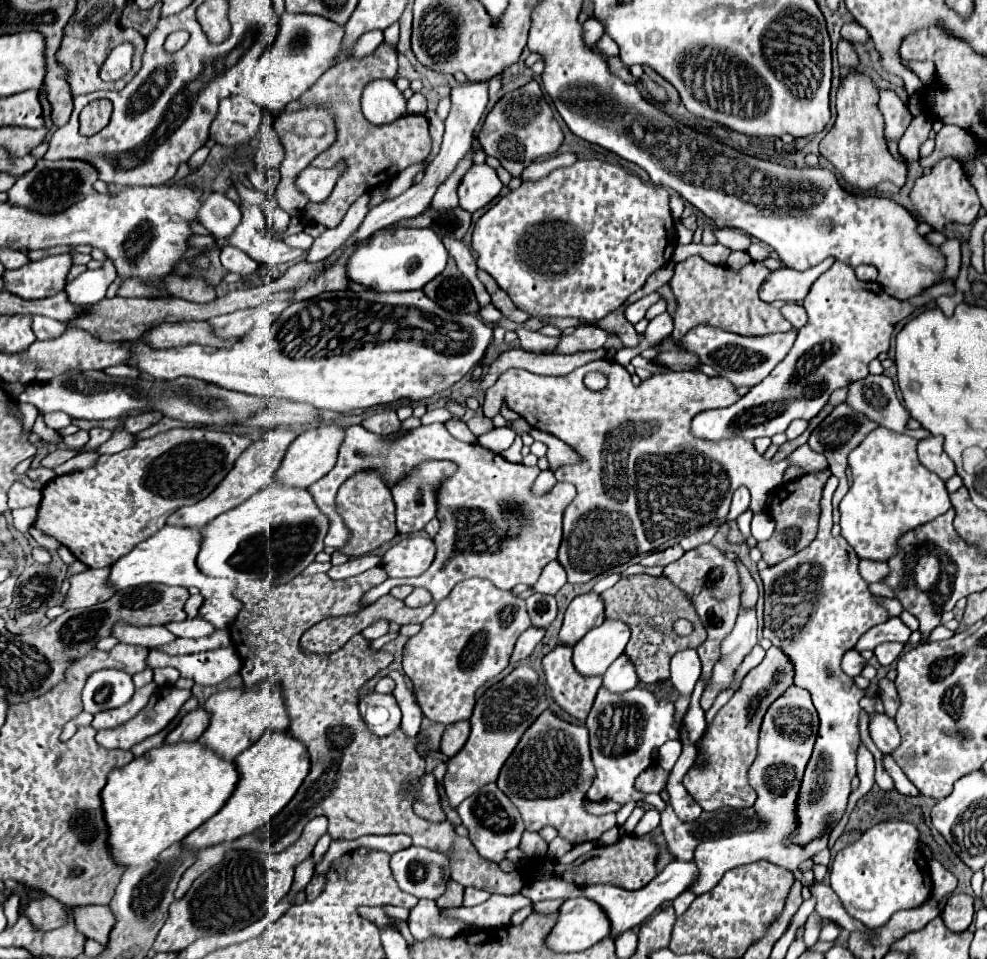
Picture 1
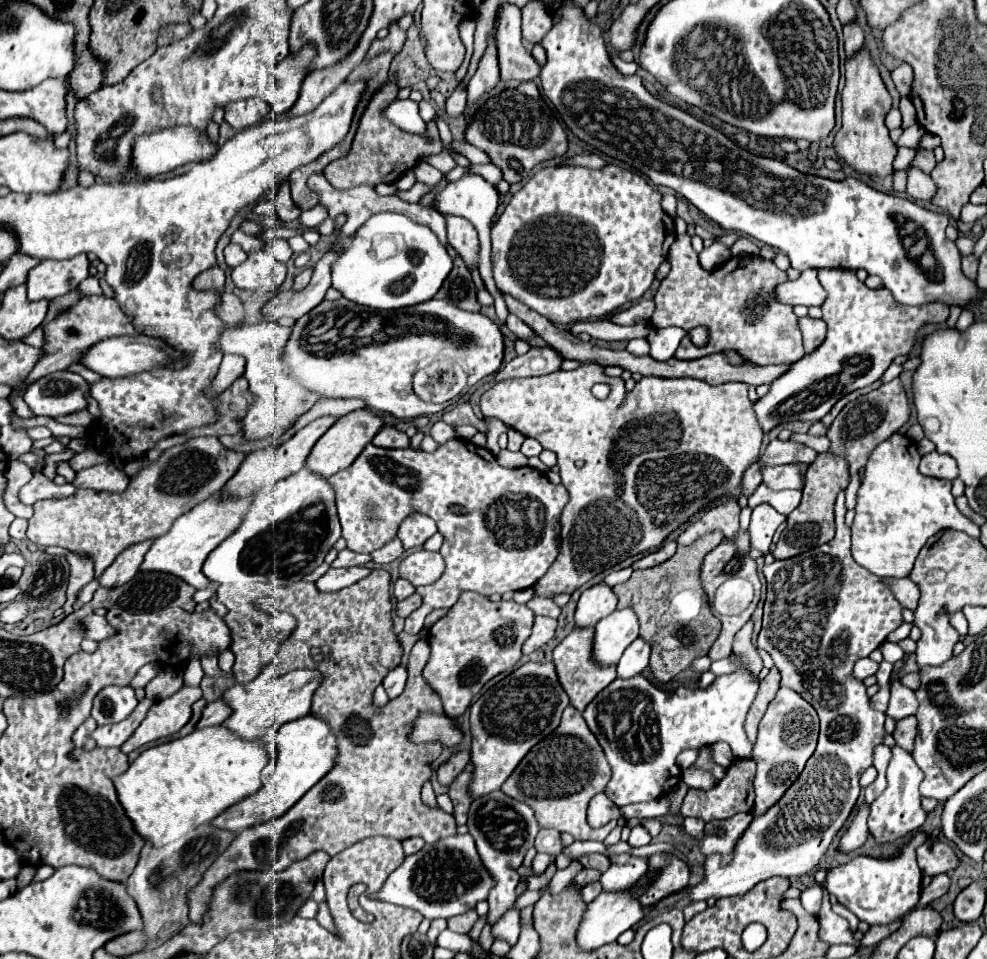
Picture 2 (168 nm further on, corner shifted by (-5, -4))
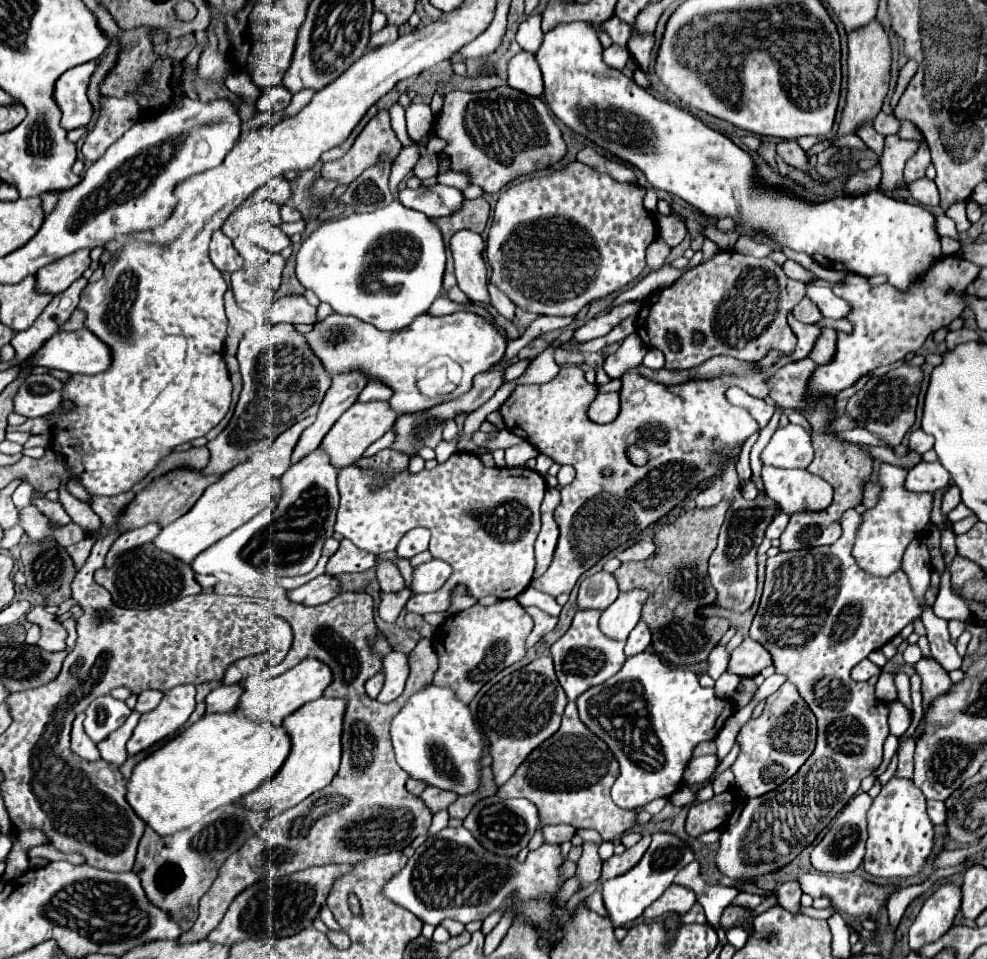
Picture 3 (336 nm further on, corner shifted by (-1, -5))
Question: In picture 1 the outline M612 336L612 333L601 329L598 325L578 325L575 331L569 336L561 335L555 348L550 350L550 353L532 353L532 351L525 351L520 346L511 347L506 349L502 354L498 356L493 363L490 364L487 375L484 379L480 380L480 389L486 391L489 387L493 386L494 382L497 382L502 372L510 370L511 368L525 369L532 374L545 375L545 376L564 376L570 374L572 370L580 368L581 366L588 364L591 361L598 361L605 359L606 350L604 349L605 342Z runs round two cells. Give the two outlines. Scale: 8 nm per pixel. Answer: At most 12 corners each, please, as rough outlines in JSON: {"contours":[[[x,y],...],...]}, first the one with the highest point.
{"contours":[[[578,325],[561,335],[550,353],[600,350],[612,333],[598,325]],[[506,349],[480,380],[486,391],[511,368],[532,374],[564,376],[606,350],[562,355]]]}

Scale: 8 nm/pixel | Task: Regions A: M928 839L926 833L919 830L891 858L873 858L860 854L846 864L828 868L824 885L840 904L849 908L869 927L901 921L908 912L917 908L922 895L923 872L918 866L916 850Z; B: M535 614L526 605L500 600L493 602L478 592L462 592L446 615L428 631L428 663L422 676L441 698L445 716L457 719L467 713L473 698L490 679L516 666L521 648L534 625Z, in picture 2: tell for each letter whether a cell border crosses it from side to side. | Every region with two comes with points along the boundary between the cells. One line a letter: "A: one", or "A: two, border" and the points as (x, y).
A: one
B: one

